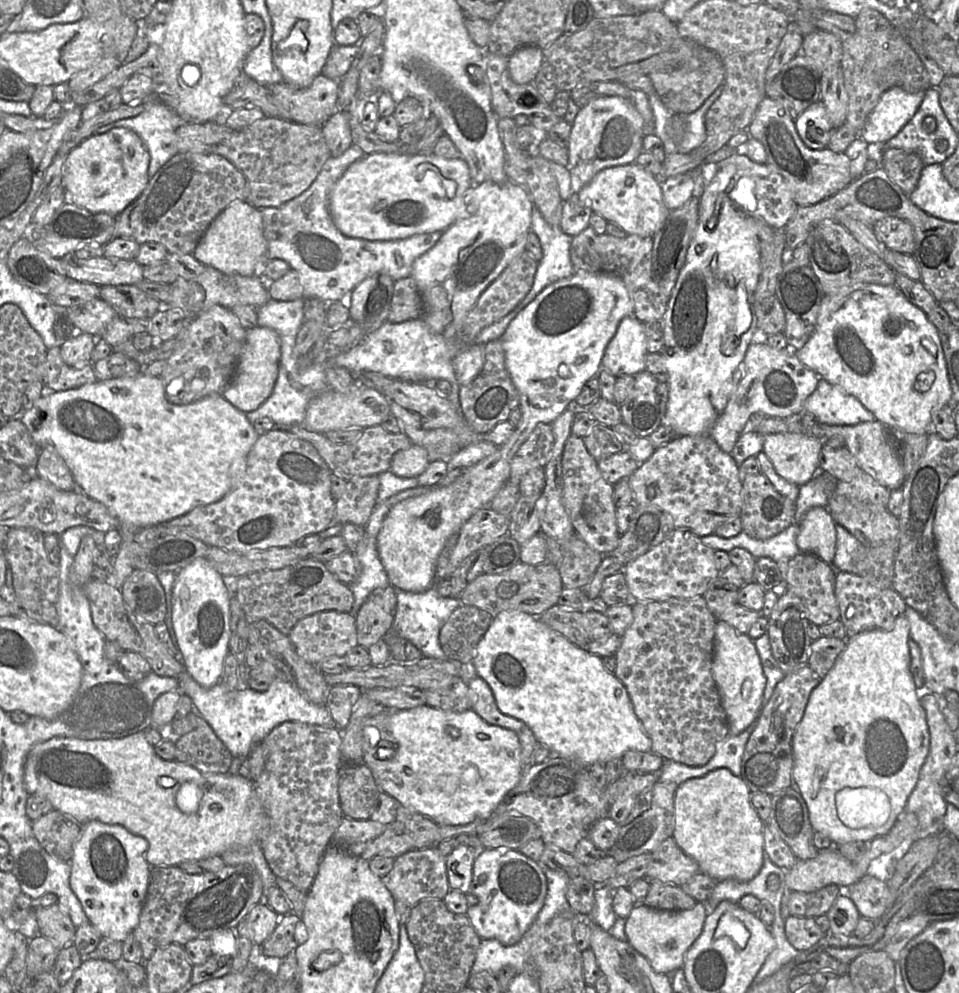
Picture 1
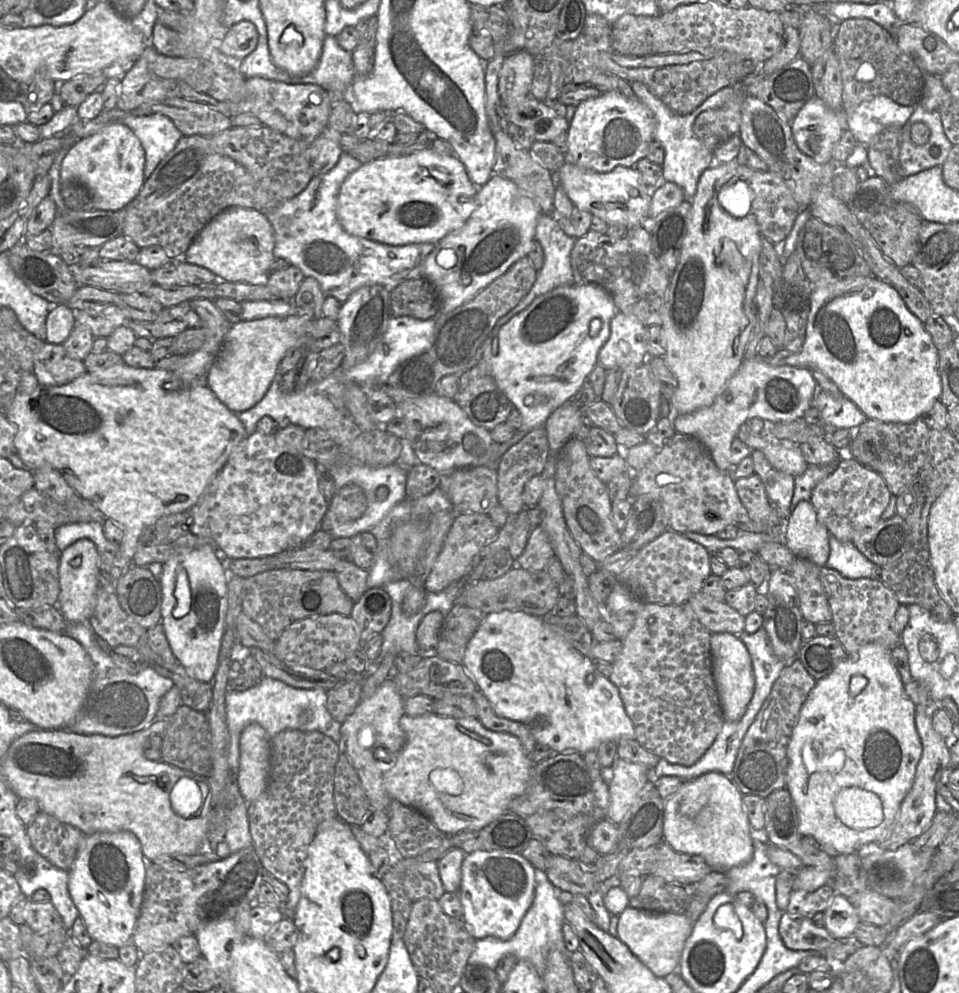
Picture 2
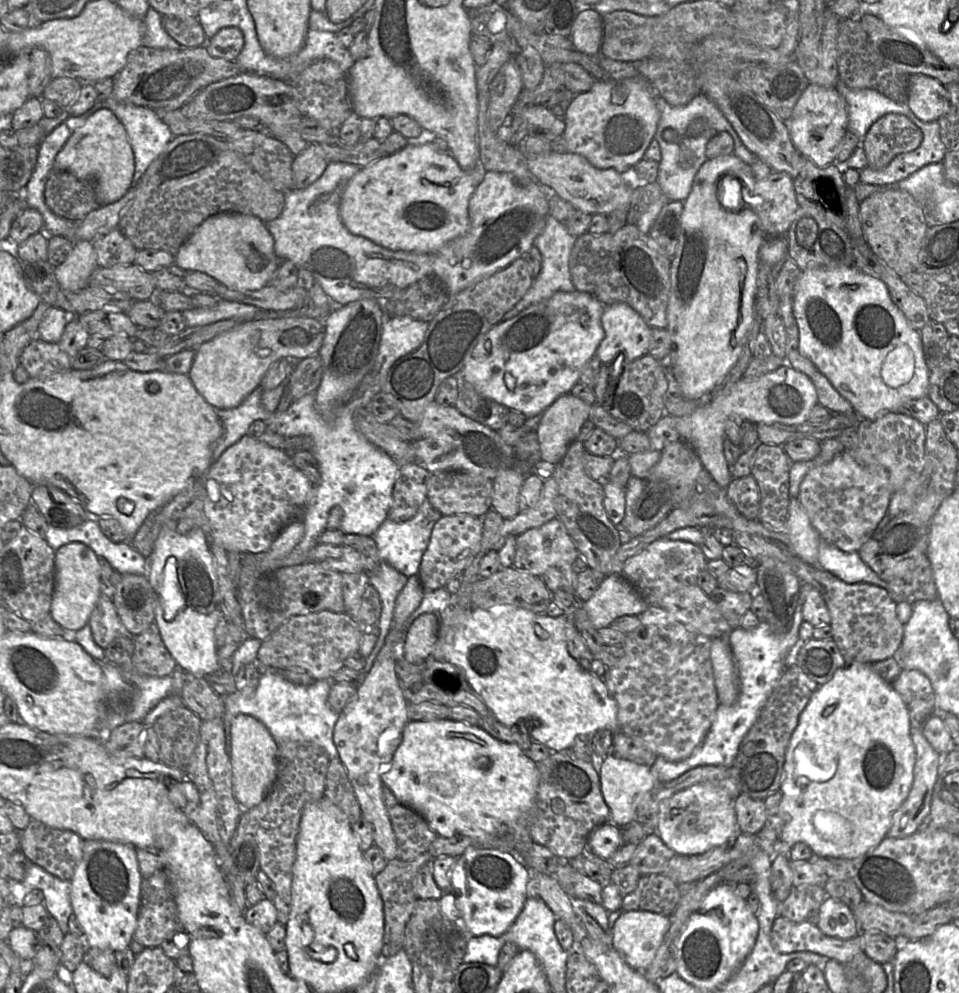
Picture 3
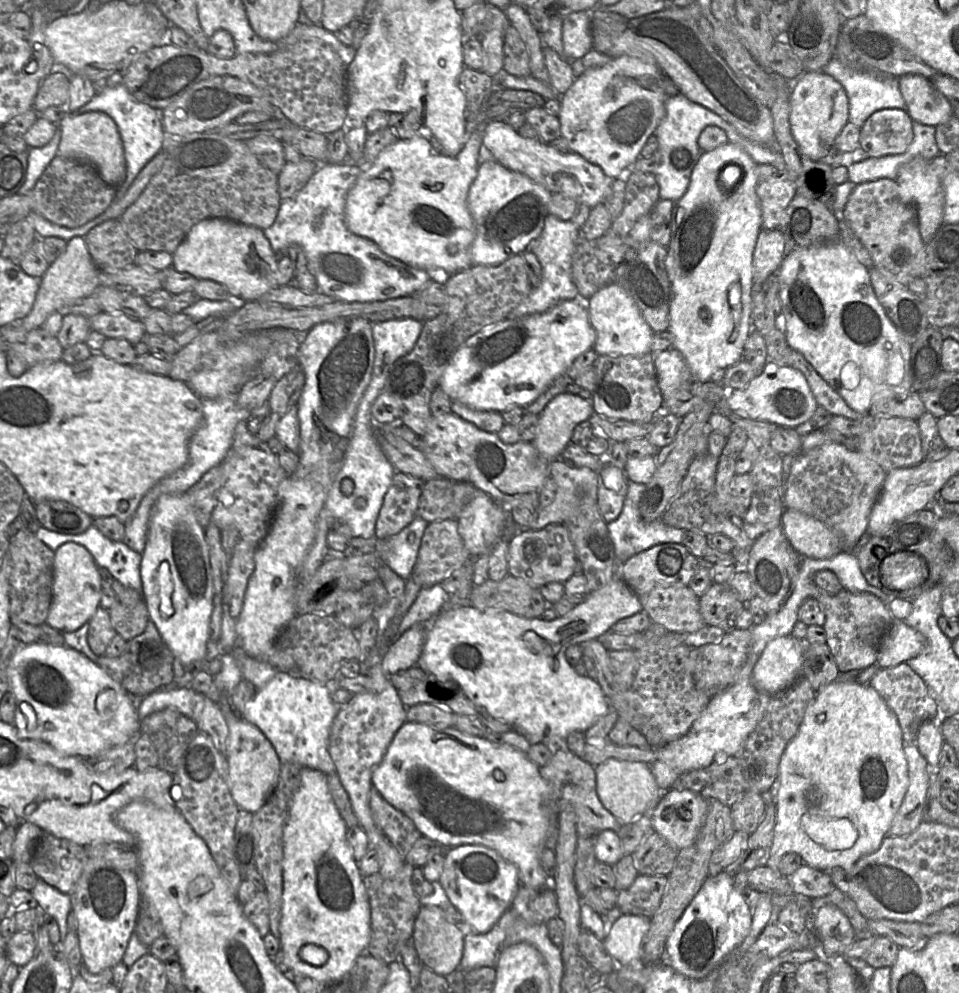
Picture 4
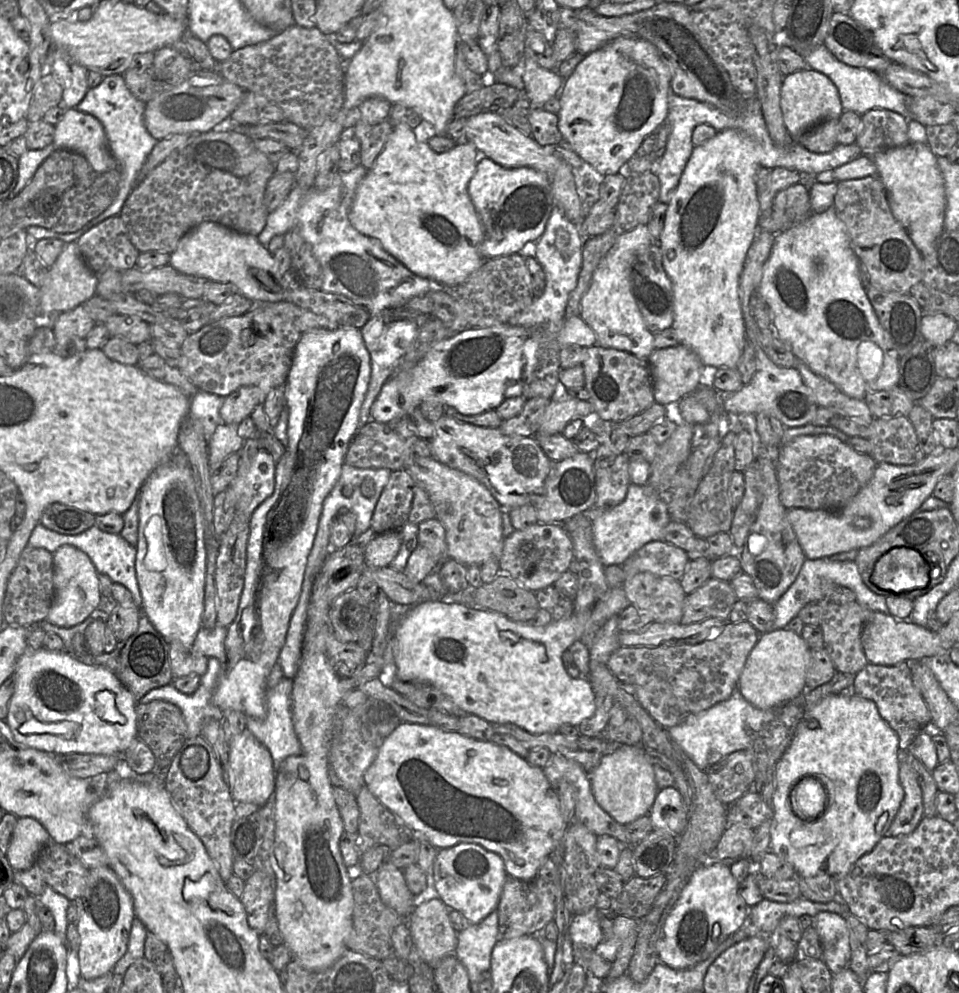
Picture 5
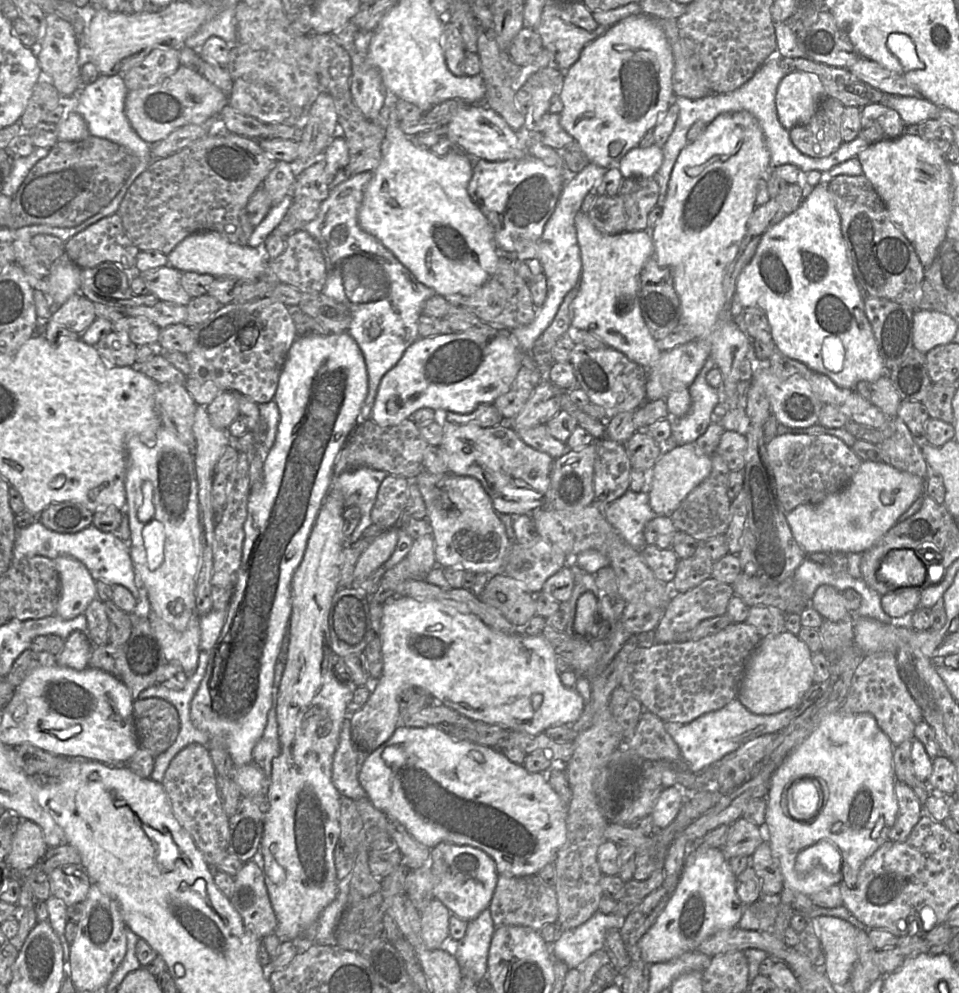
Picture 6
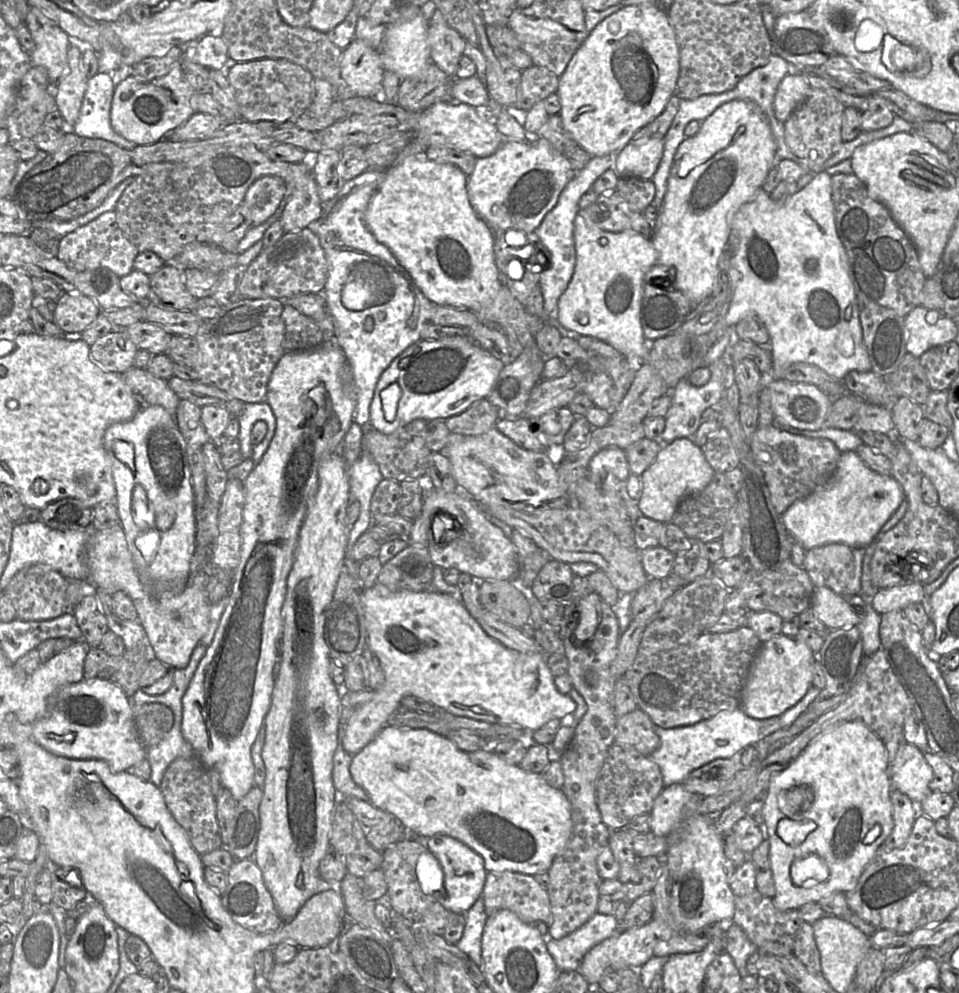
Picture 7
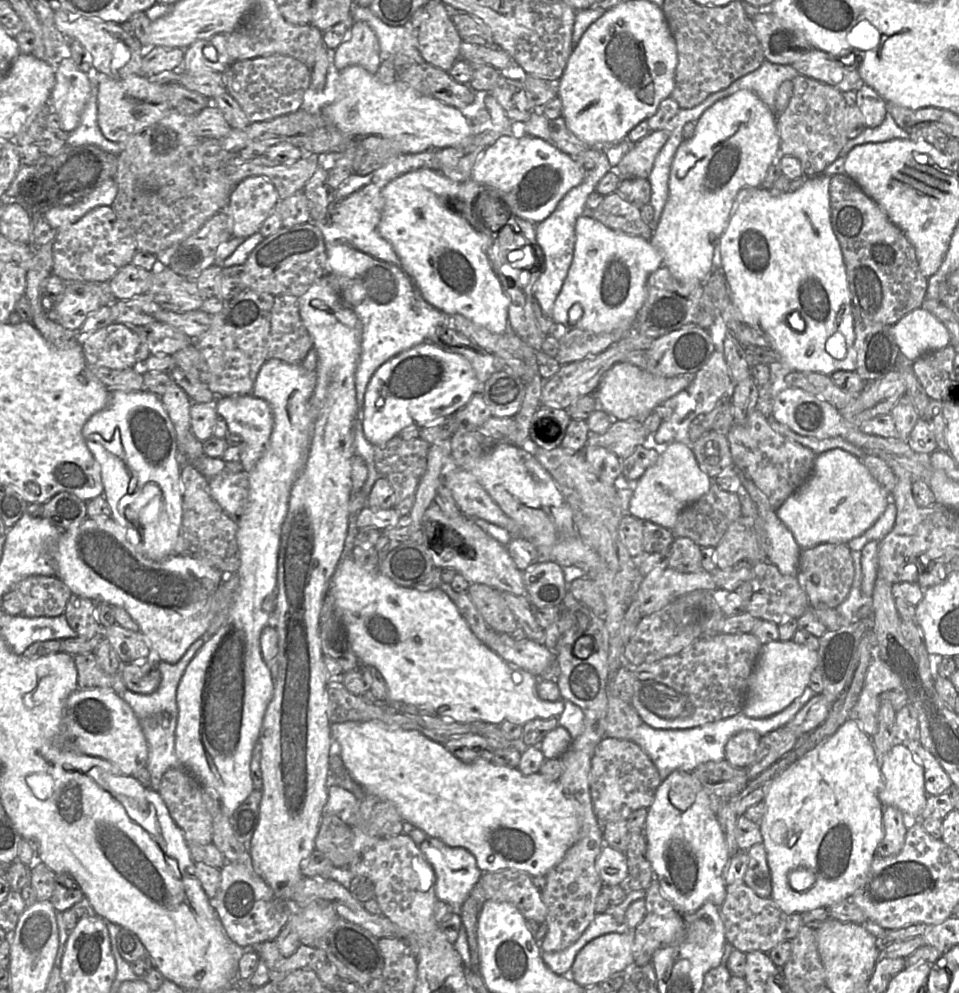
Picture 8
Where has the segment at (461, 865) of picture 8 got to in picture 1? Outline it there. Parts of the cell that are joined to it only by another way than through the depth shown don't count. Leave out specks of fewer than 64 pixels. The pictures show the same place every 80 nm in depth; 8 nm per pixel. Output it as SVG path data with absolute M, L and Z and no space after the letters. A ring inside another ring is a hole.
M487 849L473 864L473 878L466 893L468 916L481 939L496 939L506 946L520 941L542 909L547 893L543 866L518 850Z

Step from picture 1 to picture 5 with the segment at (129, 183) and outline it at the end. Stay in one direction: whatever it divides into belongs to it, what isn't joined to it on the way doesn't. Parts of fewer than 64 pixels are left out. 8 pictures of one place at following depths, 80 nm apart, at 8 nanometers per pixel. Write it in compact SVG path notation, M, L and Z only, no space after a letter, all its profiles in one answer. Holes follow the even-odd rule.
M76 108L67 109L64 117L55 125L54 144L55 149L67 149L82 154L97 172L107 172L118 166L109 149L102 123L93 115Z

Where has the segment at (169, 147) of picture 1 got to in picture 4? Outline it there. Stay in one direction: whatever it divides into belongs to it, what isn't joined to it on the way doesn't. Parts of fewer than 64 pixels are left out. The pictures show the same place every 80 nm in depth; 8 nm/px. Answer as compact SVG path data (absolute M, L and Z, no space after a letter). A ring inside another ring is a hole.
M123 83L109 87L79 108L75 113L82 114L93 111L101 111L108 114L116 123L123 143L126 160L126 178L117 188L116 199L121 199L143 167L162 149L165 149L165 140L168 137L162 124L160 111L136 100Z

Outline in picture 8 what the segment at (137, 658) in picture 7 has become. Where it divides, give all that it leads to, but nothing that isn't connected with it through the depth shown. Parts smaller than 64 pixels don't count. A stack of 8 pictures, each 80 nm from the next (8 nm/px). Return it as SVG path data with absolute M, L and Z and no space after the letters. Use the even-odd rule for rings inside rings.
M94 652L76 655L74 662L78 673L78 689L111 688L118 695L122 695L127 690L121 672L118 671L113 675L107 674L99 666Z

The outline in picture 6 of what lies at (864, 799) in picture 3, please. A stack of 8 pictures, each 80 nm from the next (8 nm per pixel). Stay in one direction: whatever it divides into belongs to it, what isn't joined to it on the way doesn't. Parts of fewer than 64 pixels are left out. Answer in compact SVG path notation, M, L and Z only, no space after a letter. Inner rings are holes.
M834 711L821 719L810 735L772 774L766 796L767 807L763 827L766 840L768 839L771 846L771 853L778 860L784 878L783 889L778 895L782 906L790 906L798 893L811 896L831 885L841 883L853 887L864 861L888 840L898 812L894 791L893 750L891 740L871 714L843 714ZM803 778L811 778L819 783L823 805L813 819L798 821L789 813L788 788Z

